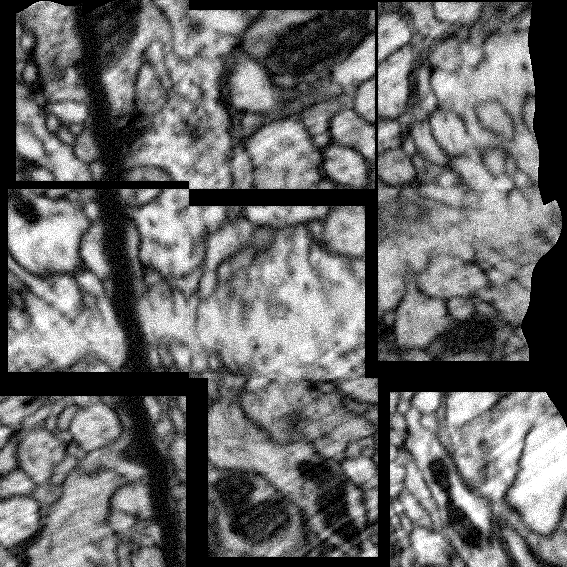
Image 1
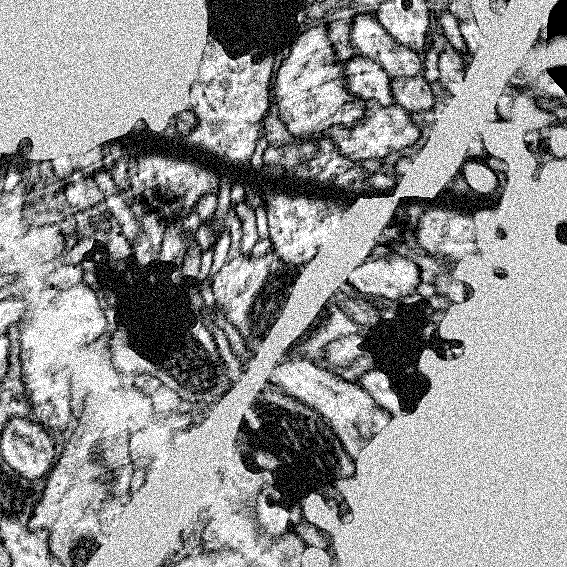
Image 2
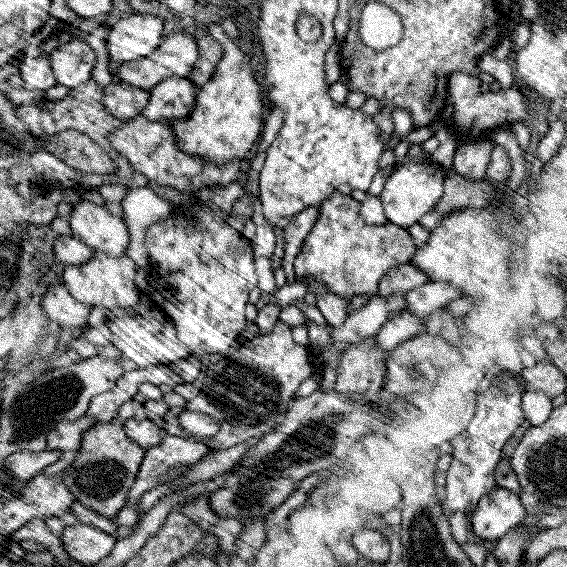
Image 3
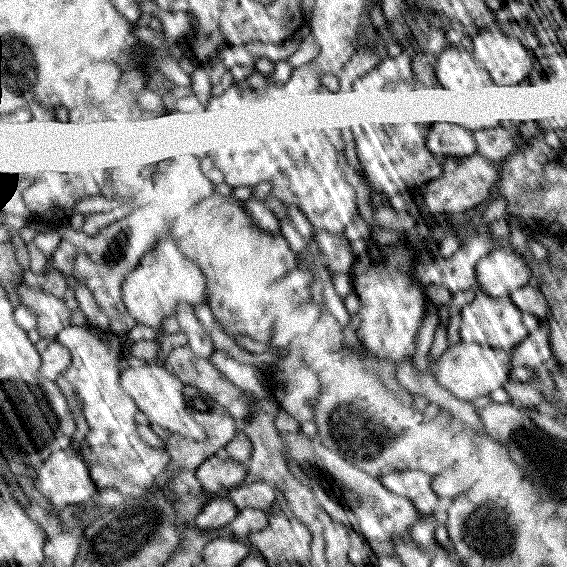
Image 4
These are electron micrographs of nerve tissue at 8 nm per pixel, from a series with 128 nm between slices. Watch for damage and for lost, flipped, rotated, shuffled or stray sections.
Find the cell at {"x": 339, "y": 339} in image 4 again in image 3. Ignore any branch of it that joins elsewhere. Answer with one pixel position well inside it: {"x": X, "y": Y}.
{"x": 267, "y": 318}

